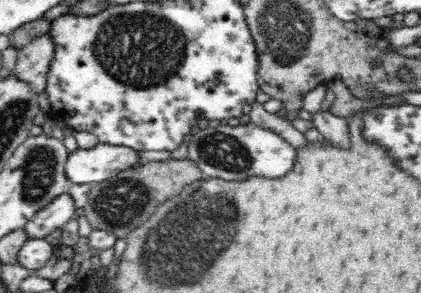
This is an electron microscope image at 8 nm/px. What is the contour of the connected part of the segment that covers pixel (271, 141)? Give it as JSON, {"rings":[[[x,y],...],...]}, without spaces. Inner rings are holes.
{"rings":[[[252,122],[236,127],[223,123],[203,124],[193,131],[193,140],[188,144],[190,159],[194,160],[203,174],[203,180],[246,182],[252,177],[282,179],[292,172],[298,150],[276,133]]]}

